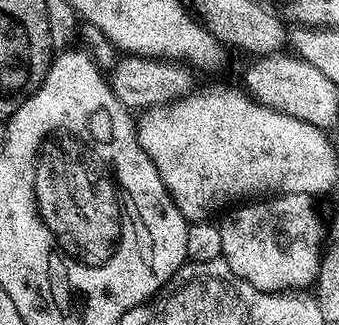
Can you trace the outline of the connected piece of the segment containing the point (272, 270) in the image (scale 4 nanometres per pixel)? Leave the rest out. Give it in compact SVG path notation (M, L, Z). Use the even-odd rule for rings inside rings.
M277 195L229 208L223 214L224 222L220 221L218 225L221 231L221 258L234 275L267 293L307 290L319 275L322 250L322 223L320 227L312 205L313 198L306 195Z

